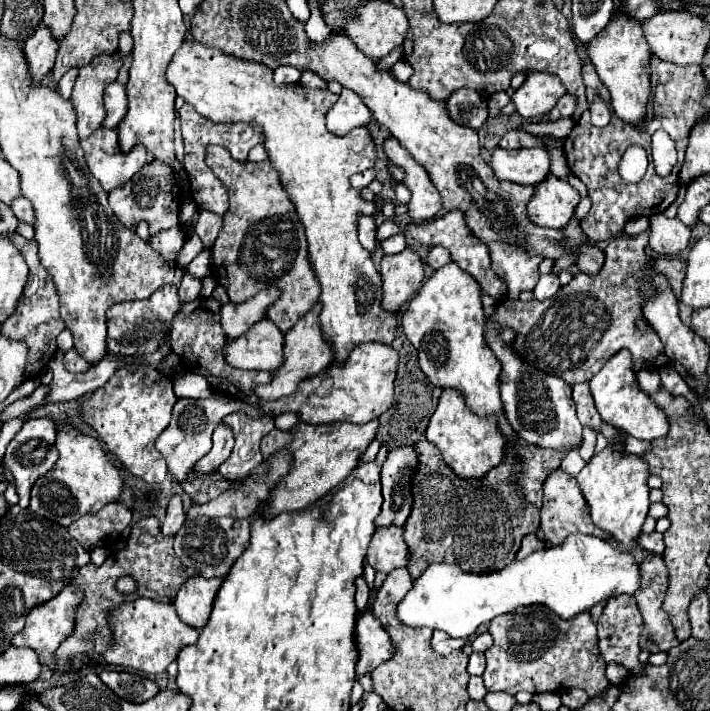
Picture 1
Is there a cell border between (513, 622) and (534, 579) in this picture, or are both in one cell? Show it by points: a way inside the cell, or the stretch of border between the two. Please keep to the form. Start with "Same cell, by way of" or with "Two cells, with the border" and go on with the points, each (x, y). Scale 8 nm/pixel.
Two cells, with the border (489, 624), (492, 619), (500, 615), (507, 615), (516, 609), (532, 605), (548, 607), (548, 609), (551, 609), (562, 619), (568, 620), (577, 616)

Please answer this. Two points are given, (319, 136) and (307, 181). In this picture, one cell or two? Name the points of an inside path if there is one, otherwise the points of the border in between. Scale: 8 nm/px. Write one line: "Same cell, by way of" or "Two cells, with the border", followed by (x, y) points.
Same cell, by way of (312, 159)

